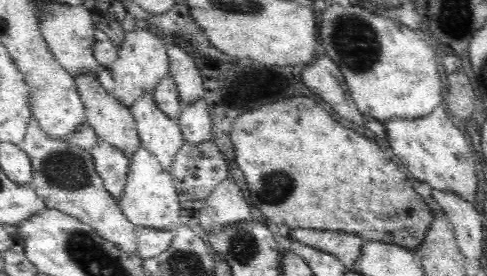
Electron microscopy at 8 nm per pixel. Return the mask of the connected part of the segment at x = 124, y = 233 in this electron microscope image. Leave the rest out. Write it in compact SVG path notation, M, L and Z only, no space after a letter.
M33 114L28 120L26 134L19 147L30 157L33 169L31 186L48 209L73 216L89 224L100 237L112 241L122 250L136 252L137 228L129 222L118 202L106 191L104 181L96 171L93 156L88 151L61 138L52 138L42 130Z

